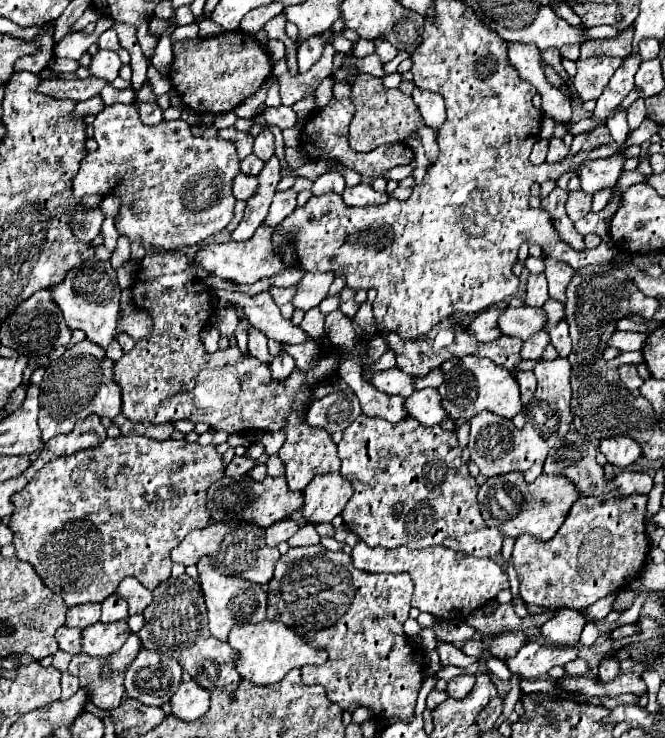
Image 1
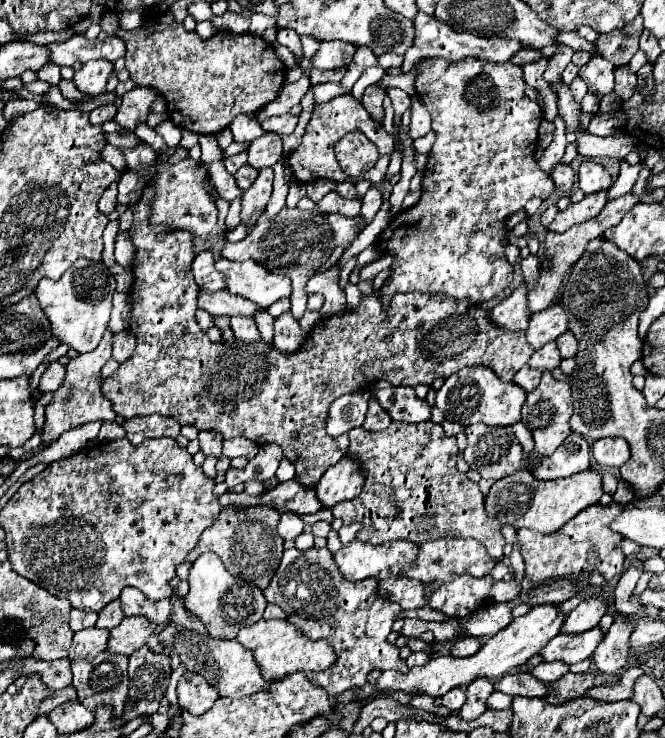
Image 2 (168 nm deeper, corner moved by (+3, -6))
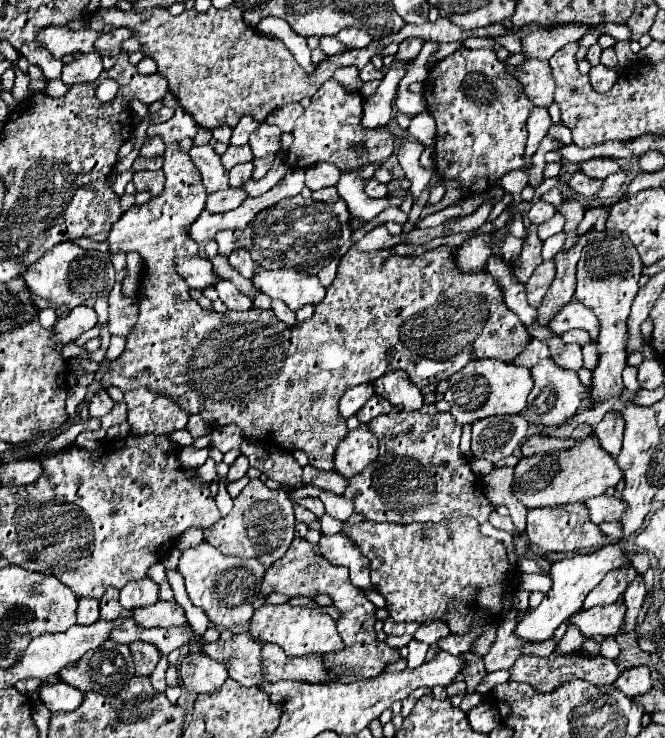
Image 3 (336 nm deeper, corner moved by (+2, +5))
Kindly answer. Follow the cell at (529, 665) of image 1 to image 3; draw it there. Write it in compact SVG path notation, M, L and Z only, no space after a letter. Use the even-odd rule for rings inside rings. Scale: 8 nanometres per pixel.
M612 603L598 609L588 609L584 613L576 613L570 621L570 625L578 625L584 637L592 635L614 635L618 629L622 629L622 621L626 617L626 605Z

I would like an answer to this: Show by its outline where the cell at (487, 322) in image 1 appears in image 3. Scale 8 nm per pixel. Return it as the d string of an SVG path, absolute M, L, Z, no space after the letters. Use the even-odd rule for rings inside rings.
M544 261L542 265L536 267L534 275L526 283L526 297L532 307L538 307L544 299L544 295L550 289L550 281L554 281L554 261Z

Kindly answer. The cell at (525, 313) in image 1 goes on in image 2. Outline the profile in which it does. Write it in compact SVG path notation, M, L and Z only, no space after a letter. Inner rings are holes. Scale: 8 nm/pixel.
M557 304L557 306L549 306L541 312L531 314L525 336L531 348L539 350L541 346L555 340L565 330L567 330L567 316L565 316L565 310Z

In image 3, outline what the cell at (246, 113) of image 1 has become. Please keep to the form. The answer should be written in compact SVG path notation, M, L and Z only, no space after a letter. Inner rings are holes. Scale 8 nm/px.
M242 117L240 123L236 125L236 129L232 131L232 139L230 139L230 145L246 145L248 143L248 137L250 133L258 127L260 123L254 121L252 117Z

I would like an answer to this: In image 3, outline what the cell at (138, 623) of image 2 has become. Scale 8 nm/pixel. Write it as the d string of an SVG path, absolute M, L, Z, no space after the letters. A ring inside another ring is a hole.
M158 601L146 609L134 611L134 621L142 627L174 627L174 625L186 625L186 613L176 601Z

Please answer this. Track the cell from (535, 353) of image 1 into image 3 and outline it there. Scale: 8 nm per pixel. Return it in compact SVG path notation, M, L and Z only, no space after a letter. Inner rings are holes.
M552 337L548 339L548 347L550 347L550 357L562 369L572 369L572 371L582 369L582 347L580 345L564 345L560 337Z

